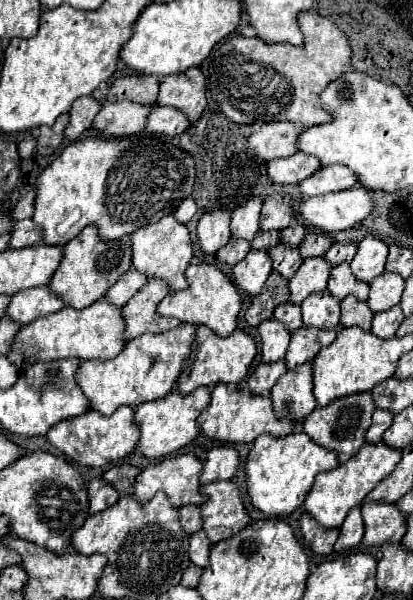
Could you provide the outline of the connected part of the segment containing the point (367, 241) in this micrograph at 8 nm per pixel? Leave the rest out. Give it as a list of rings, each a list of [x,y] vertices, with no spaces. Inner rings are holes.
[[[364,238],[358,244],[358,252],[350,262],[352,274],[358,280],[370,282],[384,272],[384,262],[388,256],[388,244],[378,238]]]

